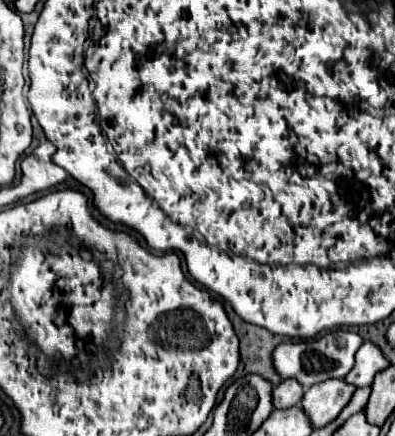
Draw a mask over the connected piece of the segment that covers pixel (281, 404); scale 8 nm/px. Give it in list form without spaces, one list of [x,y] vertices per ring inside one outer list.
[[[284,379],[280,385],[274,387],[272,391],[272,397],[274,397],[274,407],[276,409],[288,409],[288,407],[294,407],[302,401],[302,393],[304,393],[304,387],[298,385],[298,381],[294,379]]]

